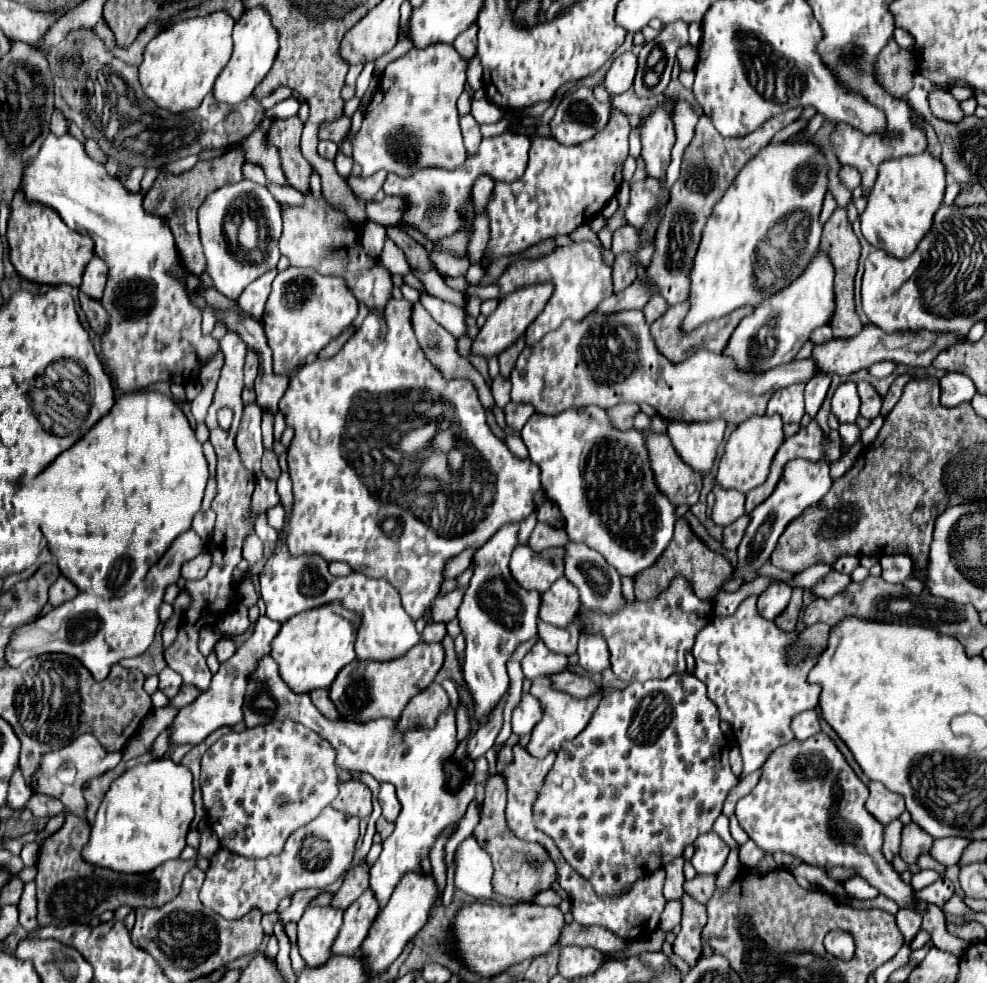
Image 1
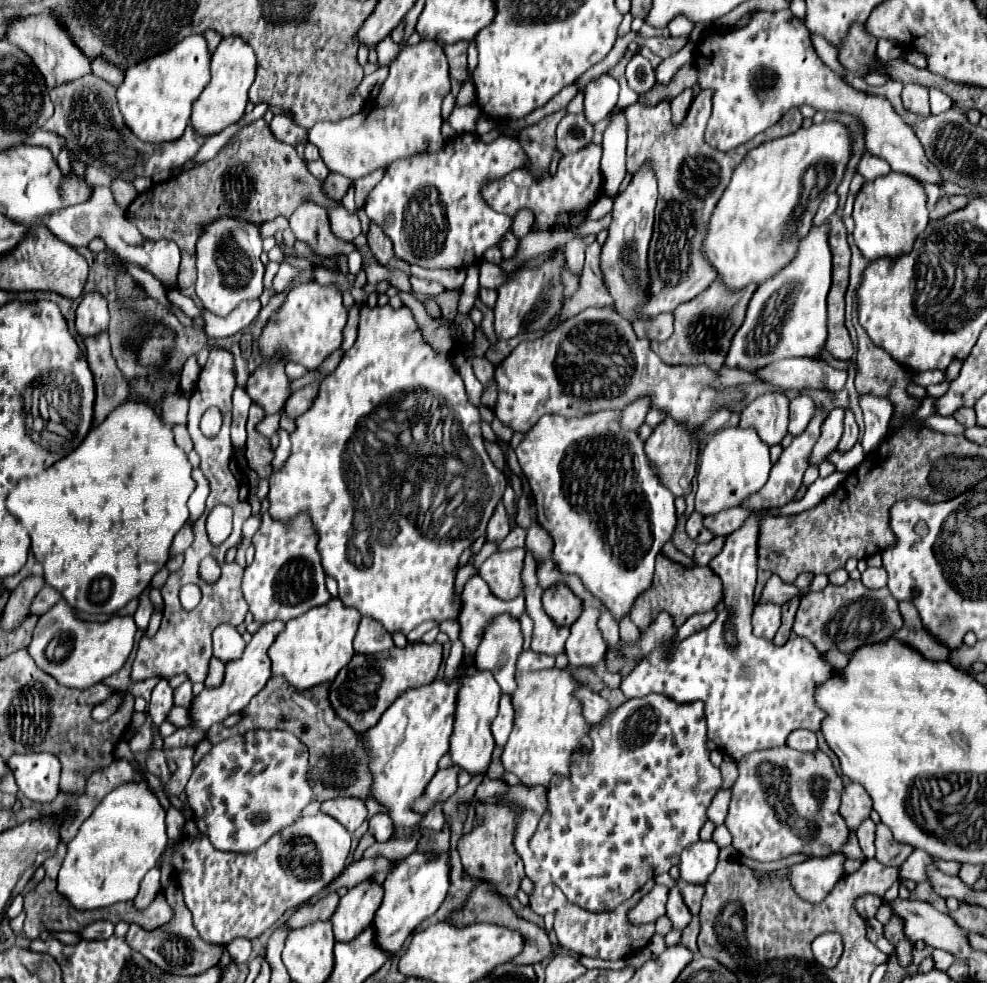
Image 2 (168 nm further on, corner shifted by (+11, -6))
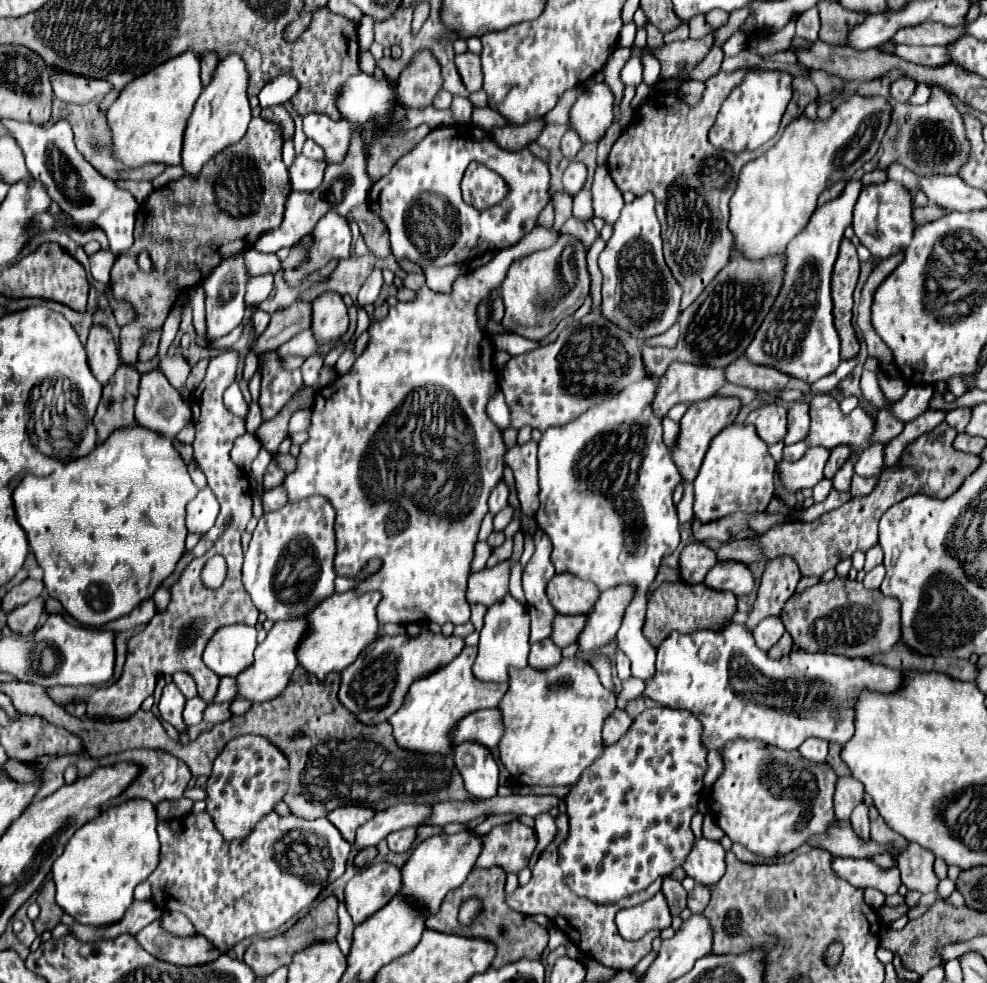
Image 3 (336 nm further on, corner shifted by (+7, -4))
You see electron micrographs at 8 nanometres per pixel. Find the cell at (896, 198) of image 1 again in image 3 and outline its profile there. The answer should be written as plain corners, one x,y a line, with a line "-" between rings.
887,179
885,183
863,187
853,211
853,229
859,241
871,251
875,259
885,259
905,251
915,231
911,191
891,179

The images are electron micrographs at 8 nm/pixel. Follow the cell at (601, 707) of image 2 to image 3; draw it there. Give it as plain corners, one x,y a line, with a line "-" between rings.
615,709
603,725
603,741
605,745
611,745
615,741
619,741
619,737
623,735
623,731
627,731
627,727
631,725
631,717
623,711
623,709

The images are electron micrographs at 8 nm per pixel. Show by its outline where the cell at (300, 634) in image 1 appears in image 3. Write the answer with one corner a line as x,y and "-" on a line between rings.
353,591
347,593
333,593
327,601
323,601
319,607
307,613
307,633
299,641
295,655
299,665
315,675
317,679
325,679
329,673
337,671
341,673
347,669
357,655
375,641
375,635
379,631
379,623
375,617
375,607
379,603
379,593
365,593
355,595

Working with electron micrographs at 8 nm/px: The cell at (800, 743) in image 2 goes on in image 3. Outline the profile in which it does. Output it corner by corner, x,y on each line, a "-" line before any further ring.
809,737
799,745
799,753
815,763
825,761
827,757
827,741
825,739
817,739
817,737

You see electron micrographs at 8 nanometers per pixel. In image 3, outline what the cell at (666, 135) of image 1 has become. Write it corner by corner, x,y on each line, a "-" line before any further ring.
645,193
627,203
615,223
613,237
599,253
603,275
601,313
623,329
629,329
639,341
667,331
679,319
681,287
675,283
661,251
661,229
655,215
655,197

